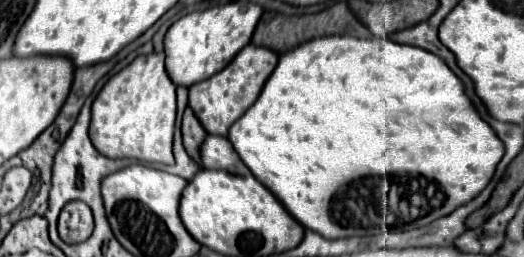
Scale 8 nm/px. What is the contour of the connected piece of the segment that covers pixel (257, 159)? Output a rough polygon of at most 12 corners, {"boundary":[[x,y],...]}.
{"boundary":[[325,36],[229,142],[323,238],[431,224],[505,154],[435,54]]}

